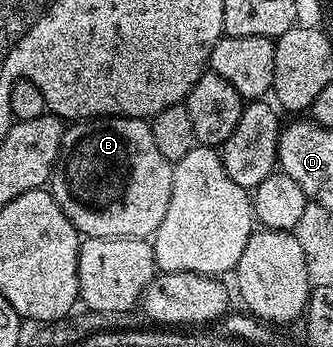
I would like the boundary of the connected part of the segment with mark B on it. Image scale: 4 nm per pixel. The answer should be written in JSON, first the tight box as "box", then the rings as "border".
{"box":[49,116,174,240],"border":[[[112,116],[92,123],[79,121],[64,130],[49,190],[80,236],[150,240],[161,221],[165,221],[165,209],[169,209],[169,197],[173,193],[174,172],[173,164],[157,149],[146,120]]]}

